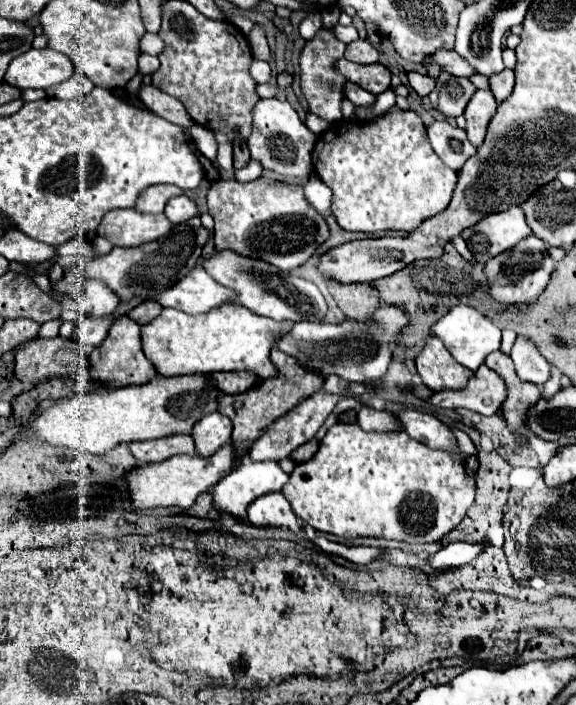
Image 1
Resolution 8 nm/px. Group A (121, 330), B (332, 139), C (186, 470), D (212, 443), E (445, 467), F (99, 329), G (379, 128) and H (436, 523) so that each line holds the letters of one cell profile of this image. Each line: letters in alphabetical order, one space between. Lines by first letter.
A
B G
C
D
E H
F

